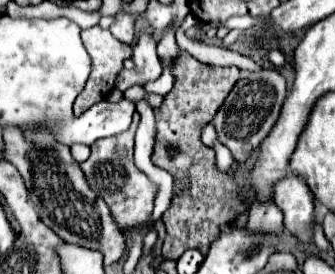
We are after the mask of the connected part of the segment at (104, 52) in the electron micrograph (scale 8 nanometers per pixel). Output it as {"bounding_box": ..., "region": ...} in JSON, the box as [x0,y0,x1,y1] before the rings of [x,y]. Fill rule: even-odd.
{"bounding_box":[74,25,132,115],"region":[[[98,25],[82,31],[82,43],[92,59],[92,73],[84,91],[74,101],[74,115],[82,115],[114,89],[114,81],[122,69],[124,59],[132,55],[130,45],[120,43],[108,29]]]}

